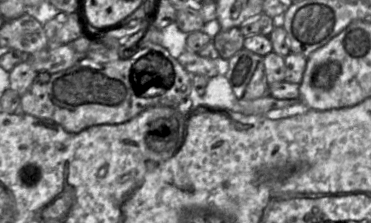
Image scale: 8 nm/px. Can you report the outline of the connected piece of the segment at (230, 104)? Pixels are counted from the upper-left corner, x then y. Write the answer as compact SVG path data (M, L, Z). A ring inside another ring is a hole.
M219 56L213 61L218 69L218 75L208 79L208 84L203 95L199 95L193 89L191 90L193 107L205 106L240 112L240 100L234 95L225 77L228 70L228 60Z

